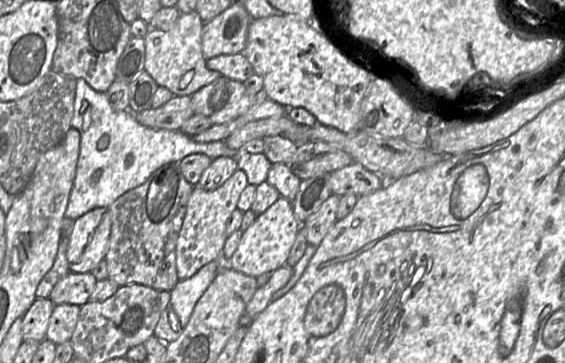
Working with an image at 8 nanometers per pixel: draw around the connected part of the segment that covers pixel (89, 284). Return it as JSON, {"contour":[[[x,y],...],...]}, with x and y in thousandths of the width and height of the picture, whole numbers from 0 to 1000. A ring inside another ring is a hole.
{"contour":[[[120,752],[94,791],[87,824],[99,843],[108,837],[147,843],[163,810],[172,771],[161,752]]]}

